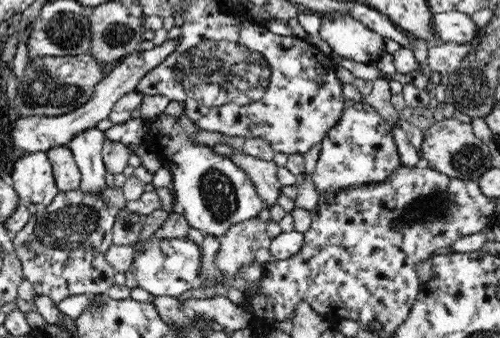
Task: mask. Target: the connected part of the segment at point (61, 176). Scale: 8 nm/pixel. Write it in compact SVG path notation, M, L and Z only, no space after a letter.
M68 146L51 148L46 156L53 167L55 187L59 193L79 189L81 174Z

